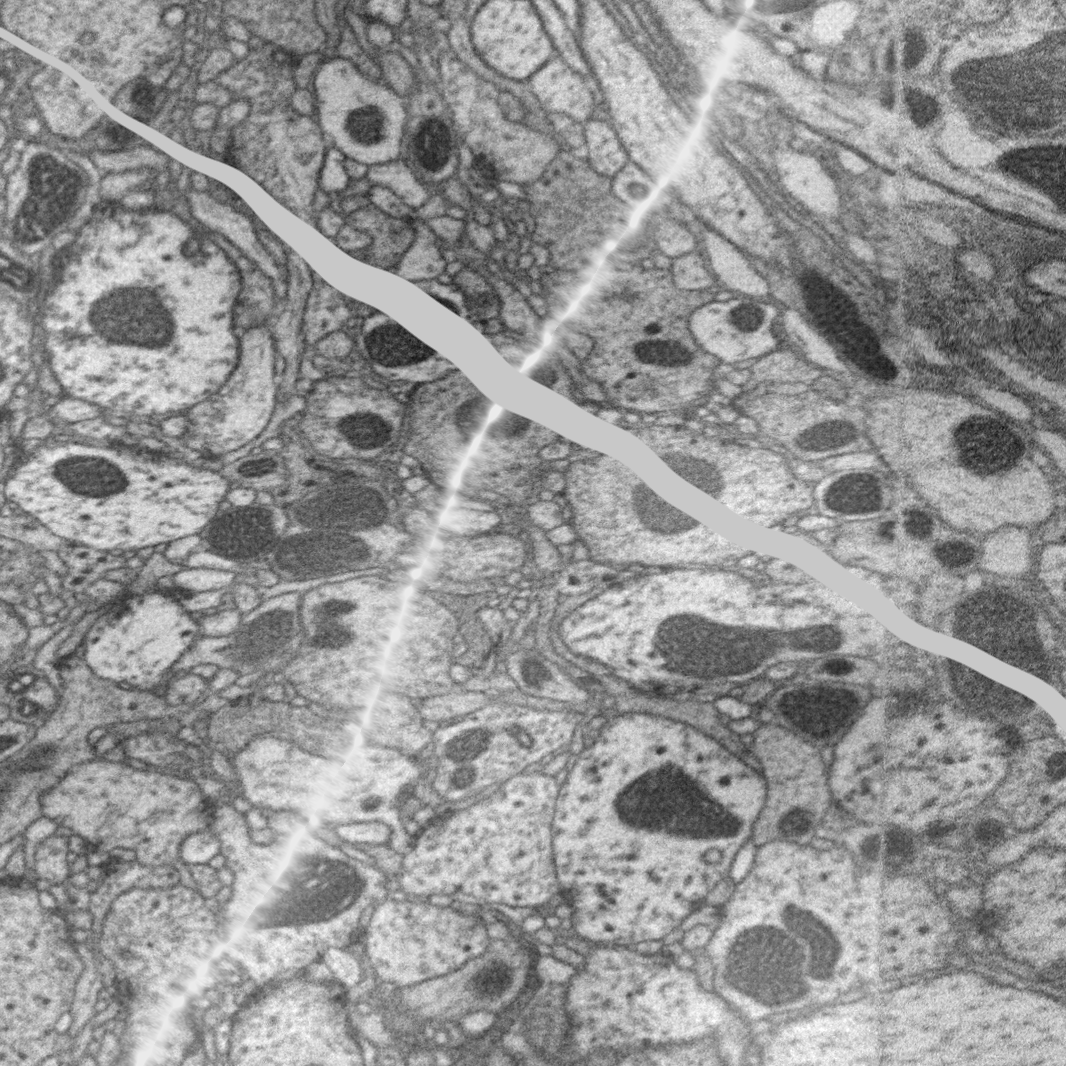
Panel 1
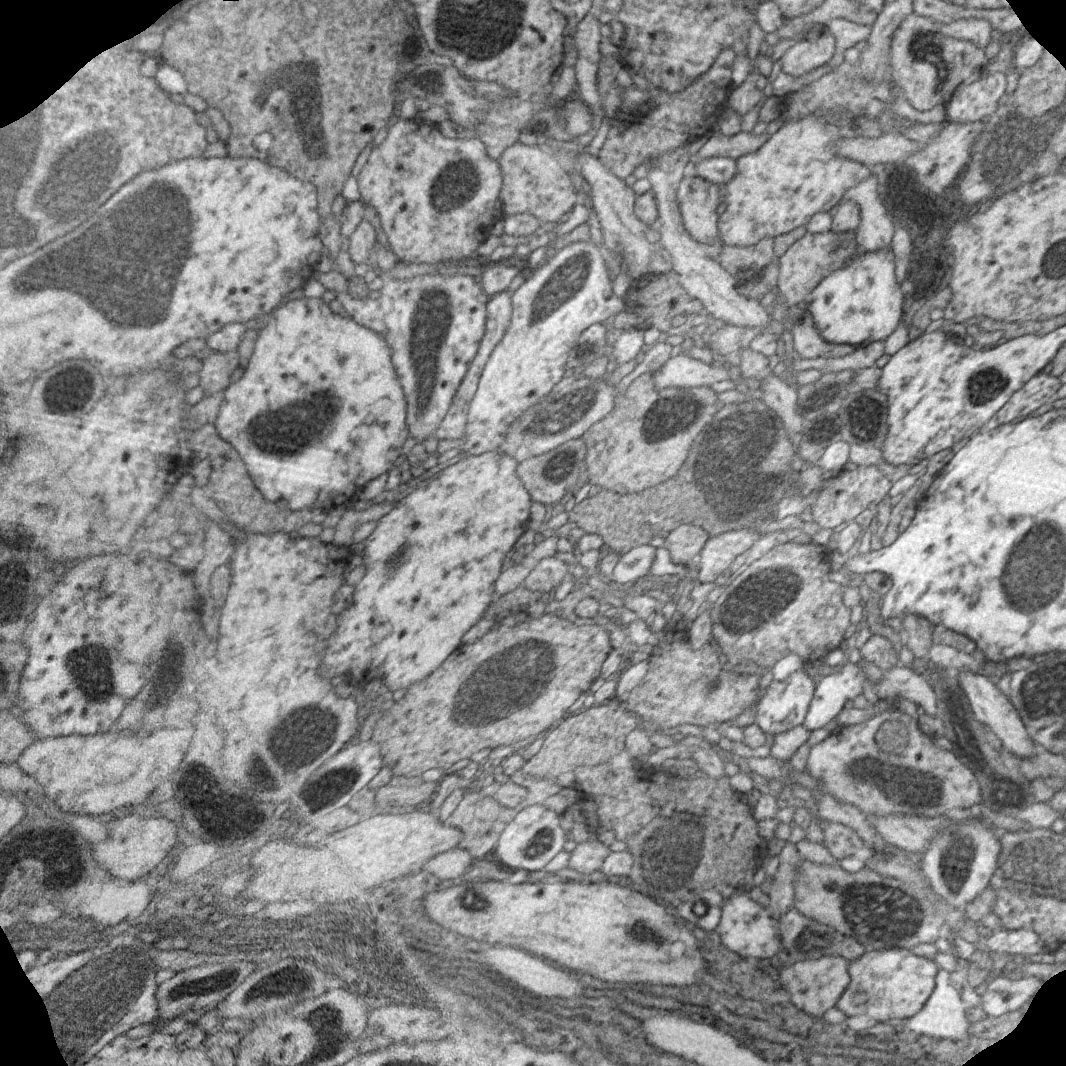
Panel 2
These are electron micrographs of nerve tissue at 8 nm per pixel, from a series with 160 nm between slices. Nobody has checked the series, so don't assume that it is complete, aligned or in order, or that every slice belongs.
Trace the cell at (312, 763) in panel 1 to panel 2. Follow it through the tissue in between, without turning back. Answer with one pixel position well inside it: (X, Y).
(529, 361)

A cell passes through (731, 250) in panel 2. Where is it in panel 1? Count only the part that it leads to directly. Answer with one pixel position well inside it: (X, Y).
(0, 806)

